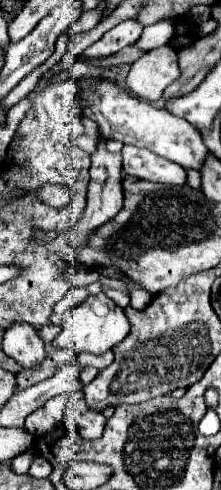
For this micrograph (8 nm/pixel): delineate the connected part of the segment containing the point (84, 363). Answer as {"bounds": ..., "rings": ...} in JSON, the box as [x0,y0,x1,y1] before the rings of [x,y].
{"bounds":[77,350,114,369],"rings":[[[112,350],[106,351],[101,355],[79,355],[77,357],[77,363],[81,365],[81,367],[97,367],[97,369],[104,369],[109,366],[114,359],[114,354]]]}

